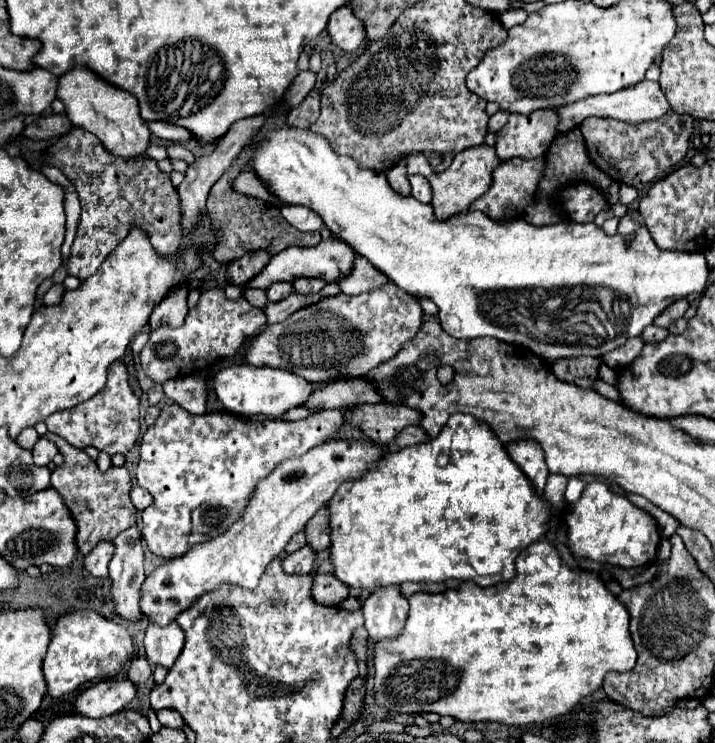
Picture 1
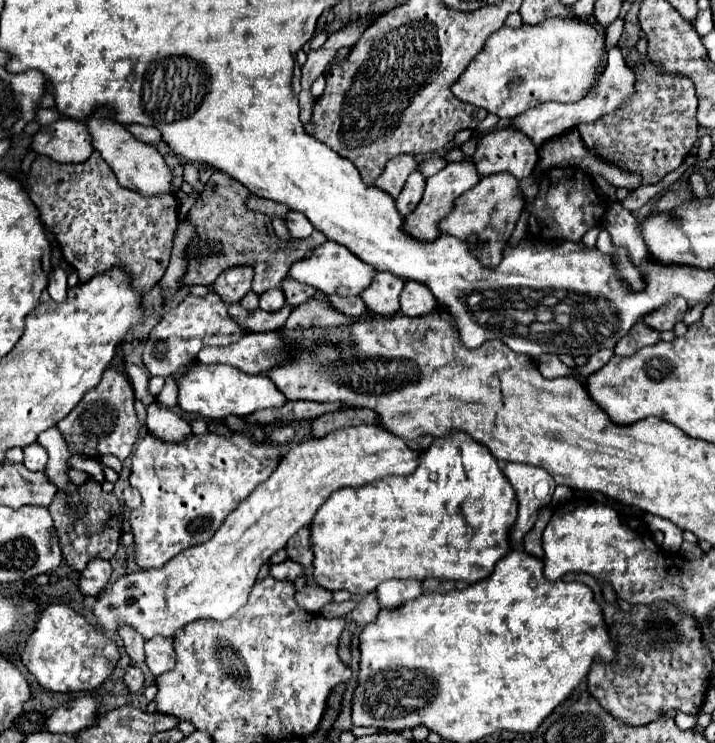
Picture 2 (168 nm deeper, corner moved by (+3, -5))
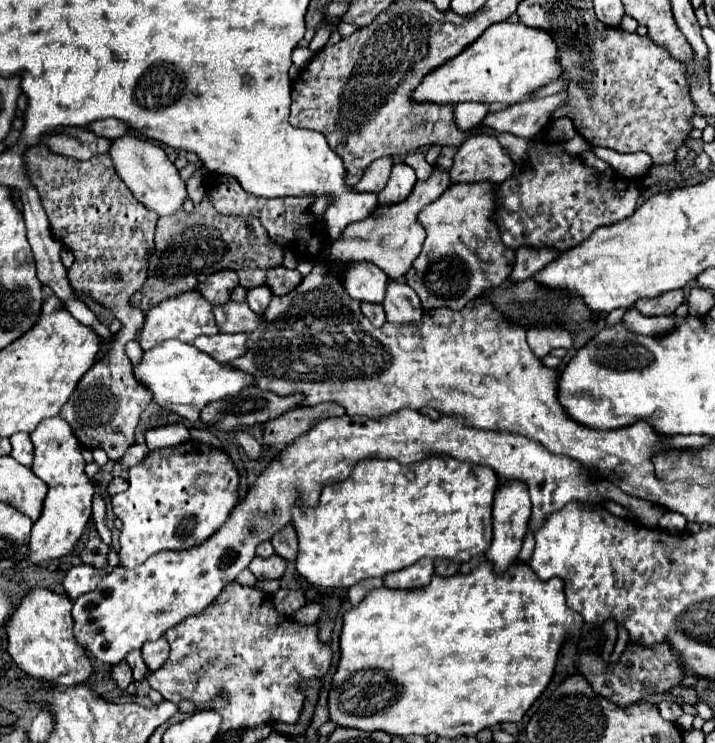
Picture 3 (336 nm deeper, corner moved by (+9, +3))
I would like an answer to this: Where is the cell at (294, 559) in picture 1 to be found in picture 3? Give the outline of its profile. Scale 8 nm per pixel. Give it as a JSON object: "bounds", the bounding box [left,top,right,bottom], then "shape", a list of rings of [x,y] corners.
{"bounds":[248,555,286,581],"shape":[[[272,555],[268,559],[262,557],[254,557],[250,567],[248,567],[260,581],[262,579],[280,579],[286,571],[286,561],[278,555]]]}

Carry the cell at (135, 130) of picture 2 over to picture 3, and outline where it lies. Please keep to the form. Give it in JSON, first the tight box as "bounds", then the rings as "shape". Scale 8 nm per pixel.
{"bounds":[88,119,130,139],"shape":[[[118,119],[94,121],[94,123],[90,123],[88,129],[94,131],[96,135],[100,135],[100,137],[106,137],[106,139],[116,139],[116,137],[120,137],[120,135],[130,131],[130,127],[124,121],[118,121]]]}

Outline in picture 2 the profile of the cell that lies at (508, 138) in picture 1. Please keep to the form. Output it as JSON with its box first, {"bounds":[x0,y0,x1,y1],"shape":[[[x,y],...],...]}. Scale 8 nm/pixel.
{"bounds":[472,127,538,179],"shape":[[[510,127],[492,129],[476,143],[472,163],[480,177],[494,173],[510,173],[524,179],[532,173],[538,161],[538,149],[520,133]]]}

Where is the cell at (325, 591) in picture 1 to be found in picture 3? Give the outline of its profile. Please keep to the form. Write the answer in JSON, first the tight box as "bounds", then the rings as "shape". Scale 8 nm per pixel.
{"bounds":[272,589,306,617],"shape":[[[280,589],[278,593],[272,595],[272,601],[274,601],[276,611],[286,617],[294,615],[300,607],[306,605],[306,597],[302,589]]]}

